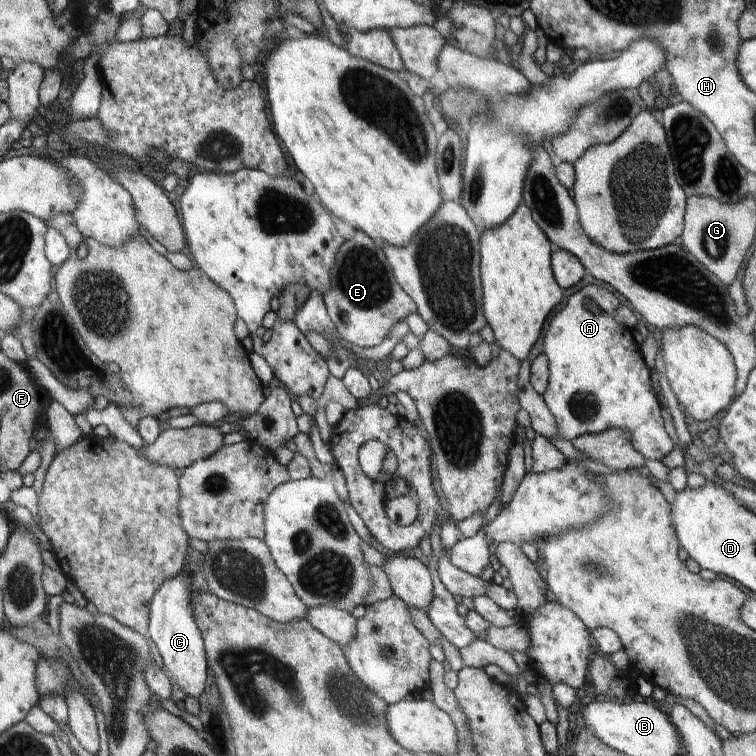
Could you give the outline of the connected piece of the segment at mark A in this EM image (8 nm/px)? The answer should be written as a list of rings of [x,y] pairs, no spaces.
[[[596,285],[584,286],[568,298],[566,306],[552,318],[544,334],[543,353],[547,356],[550,374],[543,399],[556,419],[560,438],[571,441],[582,435],[623,428],[629,432],[633,447],[642,456],[661,461],[674,450],[674,443],[664,429],[660,404],[652,389],[650,369],[642,357],[641,346],[636,344],[632,332],[614,317],[620,305],[620,301],[610,290]]]

